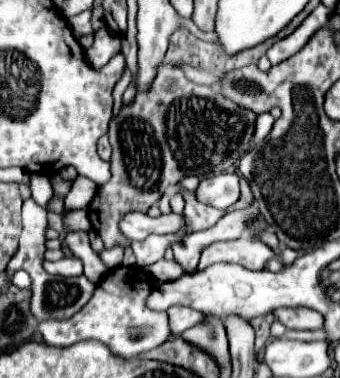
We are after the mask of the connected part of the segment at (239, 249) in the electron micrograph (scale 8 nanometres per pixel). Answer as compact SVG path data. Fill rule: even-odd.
M240 237L234 241L212 243L212 247L206 247L202 251L196 271L204 271L214 263L238 263L252 271L264 271L272 259L276 259L272 247L268 247L260 239Z

